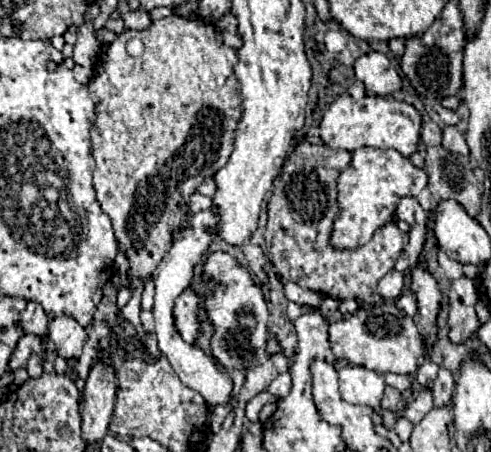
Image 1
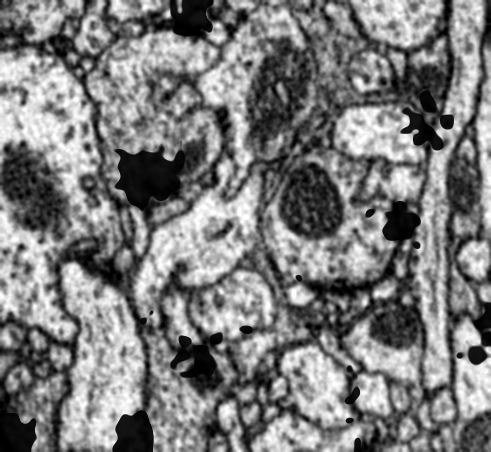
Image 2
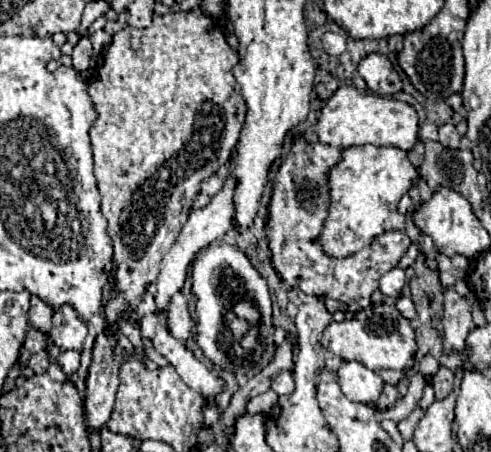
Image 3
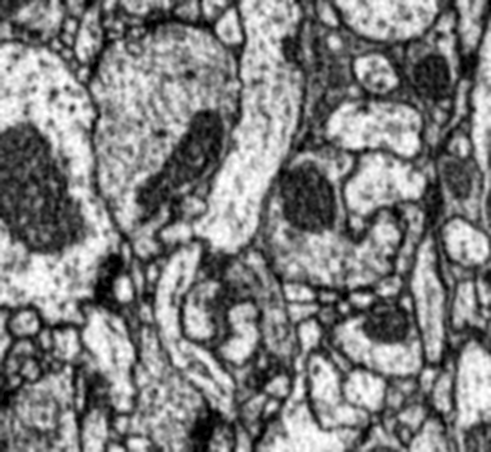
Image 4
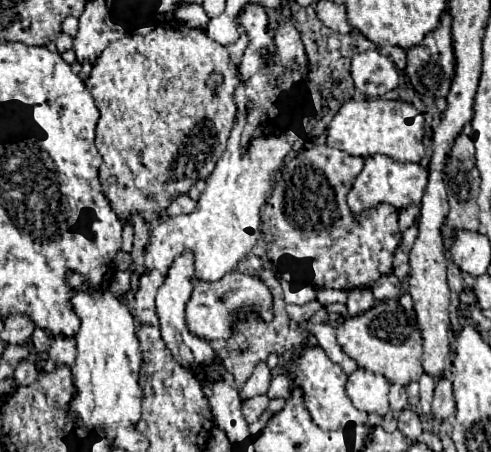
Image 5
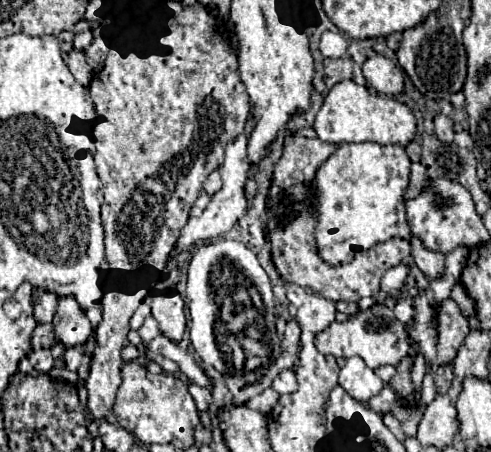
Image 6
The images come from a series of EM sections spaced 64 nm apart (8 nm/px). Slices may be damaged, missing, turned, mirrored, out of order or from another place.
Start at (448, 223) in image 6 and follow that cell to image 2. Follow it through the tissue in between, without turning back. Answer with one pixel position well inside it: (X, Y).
(474, 257)

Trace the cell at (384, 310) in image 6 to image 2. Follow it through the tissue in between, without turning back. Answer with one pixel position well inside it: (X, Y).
(388, 340)

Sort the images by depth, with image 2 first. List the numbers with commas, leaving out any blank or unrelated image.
2, 5, 4, 1, 3, 6

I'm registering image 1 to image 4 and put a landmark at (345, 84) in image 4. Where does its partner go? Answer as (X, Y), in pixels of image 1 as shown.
(345, 84)

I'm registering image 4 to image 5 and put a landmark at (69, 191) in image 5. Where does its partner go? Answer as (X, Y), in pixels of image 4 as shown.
(69, 191)

